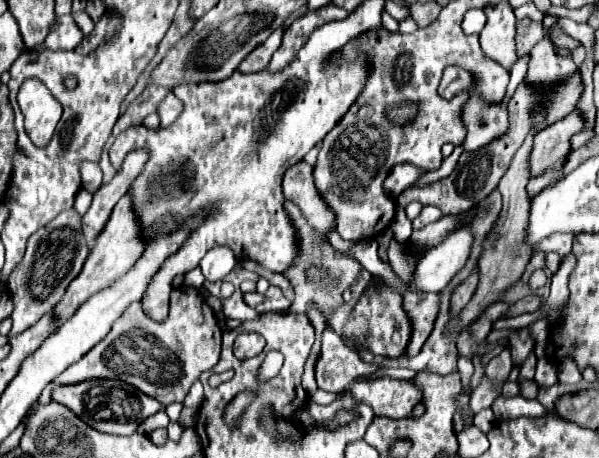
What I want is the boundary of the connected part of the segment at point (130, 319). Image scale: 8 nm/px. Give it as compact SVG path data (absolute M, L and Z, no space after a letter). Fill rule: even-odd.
M181 286L171 292L171 306L165 322L149 320L149 316L141 312L139 302L133 302L123 316L115 320L111 332L99 344L95 344L79 362L71 364L43 390L39 404L49 404L53 400L53 388L95 378L113 378L133 384L147 396L157 398L163 406L183 402L191 384L205 370L211 370L217 364L219 350L221 328L213 310L207 306L199 290Z

